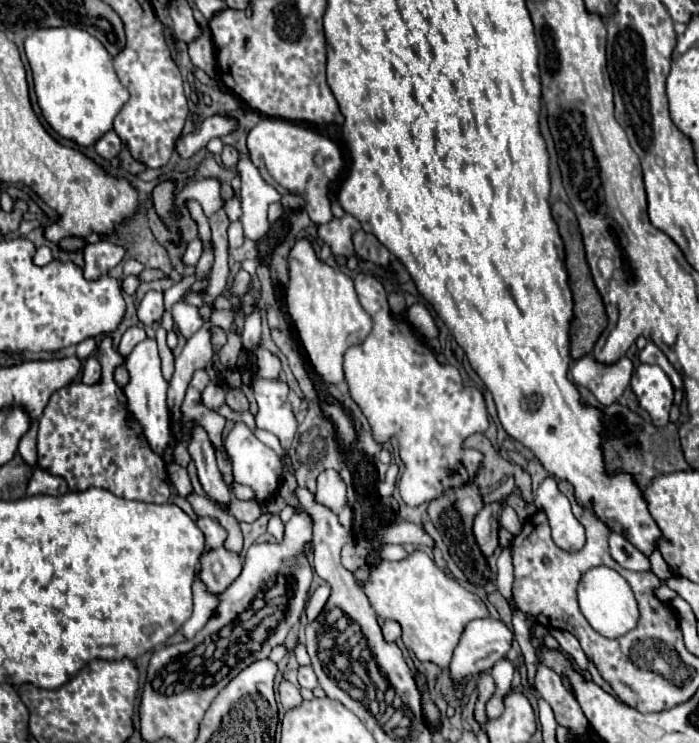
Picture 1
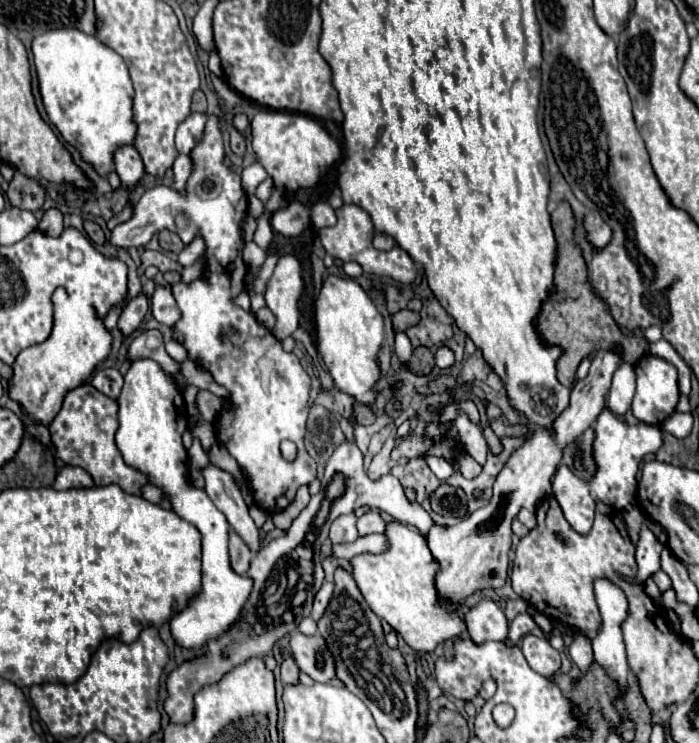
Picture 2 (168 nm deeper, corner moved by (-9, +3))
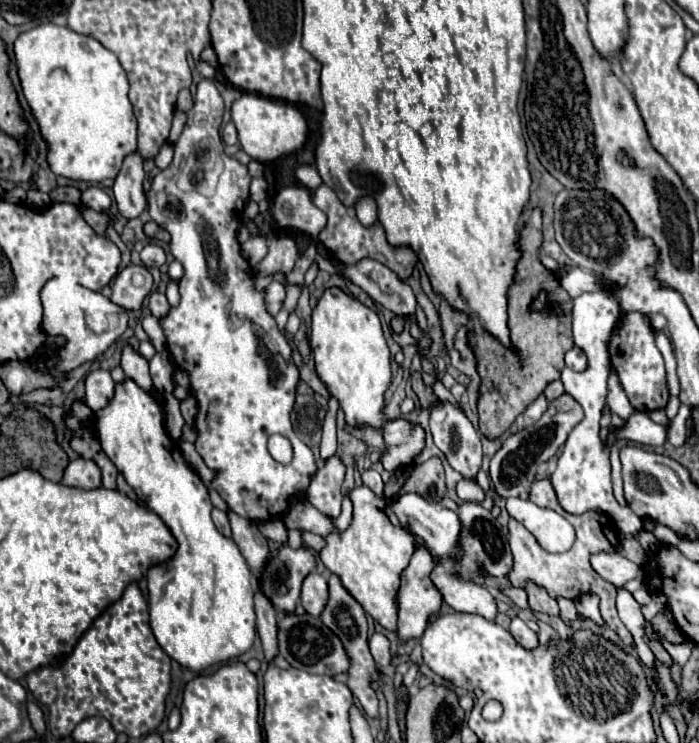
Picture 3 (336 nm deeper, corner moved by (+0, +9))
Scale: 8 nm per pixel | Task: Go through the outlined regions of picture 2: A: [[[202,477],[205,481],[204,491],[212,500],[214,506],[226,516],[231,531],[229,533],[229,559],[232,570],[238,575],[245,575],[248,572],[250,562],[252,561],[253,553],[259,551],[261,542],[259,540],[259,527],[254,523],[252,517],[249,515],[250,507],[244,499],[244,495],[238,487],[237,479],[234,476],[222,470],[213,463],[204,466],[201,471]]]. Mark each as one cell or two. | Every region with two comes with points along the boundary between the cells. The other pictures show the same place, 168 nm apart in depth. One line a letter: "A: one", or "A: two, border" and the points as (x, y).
A: two, border (231, 529), (243, 539), (252, 553)

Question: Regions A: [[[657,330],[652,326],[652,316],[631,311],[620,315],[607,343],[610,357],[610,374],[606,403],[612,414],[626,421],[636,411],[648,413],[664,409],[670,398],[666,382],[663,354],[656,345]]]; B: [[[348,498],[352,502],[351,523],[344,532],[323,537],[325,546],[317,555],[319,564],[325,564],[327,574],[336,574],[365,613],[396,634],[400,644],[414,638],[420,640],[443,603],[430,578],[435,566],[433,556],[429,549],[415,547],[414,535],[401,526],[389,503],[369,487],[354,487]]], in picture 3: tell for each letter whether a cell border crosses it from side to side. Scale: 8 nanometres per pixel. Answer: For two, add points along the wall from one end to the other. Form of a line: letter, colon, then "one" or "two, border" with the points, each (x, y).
A: two, border (610, 371), (617, 376), (623, 393), (636, 410)
B: two, border (416, 548), (402, 570), (394, 595), (394, 632)

